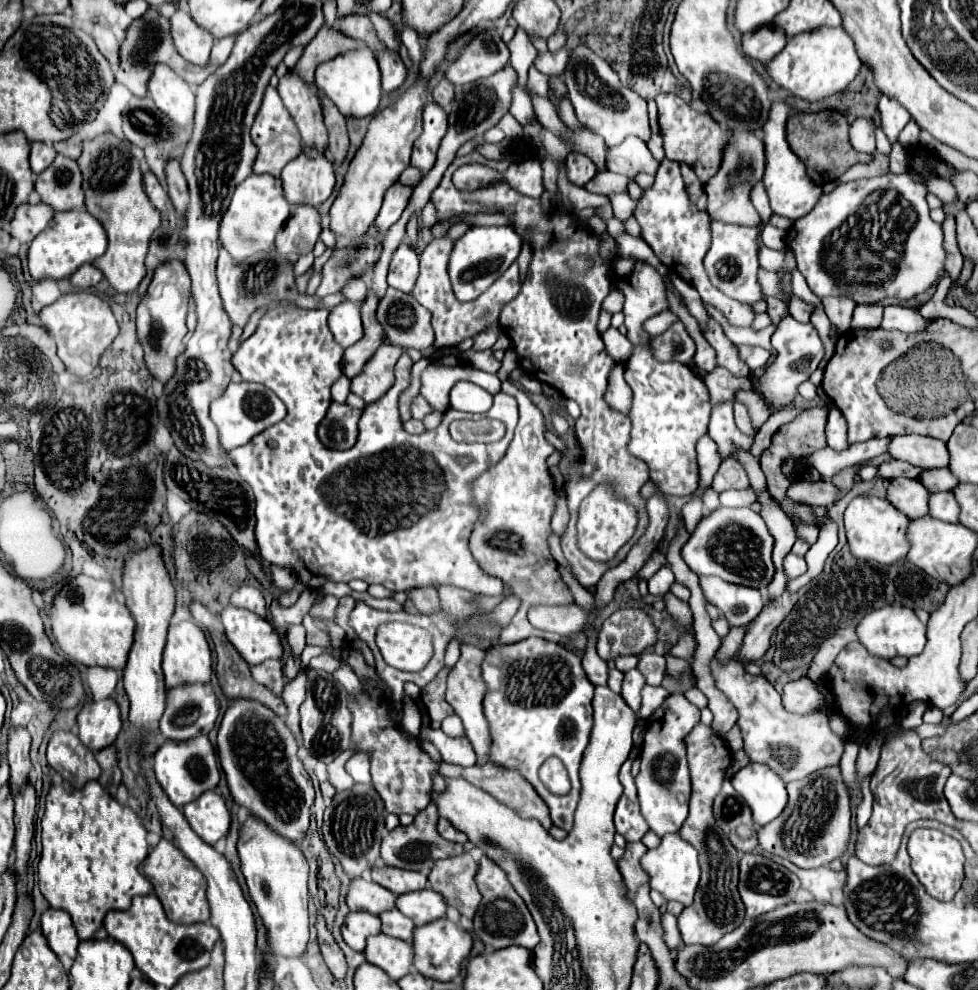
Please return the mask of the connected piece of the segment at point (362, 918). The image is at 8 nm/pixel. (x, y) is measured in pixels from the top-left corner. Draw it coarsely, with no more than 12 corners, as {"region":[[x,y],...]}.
{"region":[[349,912],[341,926],[347,946],[363,952],[365,938],[379,934],[379,918]]}

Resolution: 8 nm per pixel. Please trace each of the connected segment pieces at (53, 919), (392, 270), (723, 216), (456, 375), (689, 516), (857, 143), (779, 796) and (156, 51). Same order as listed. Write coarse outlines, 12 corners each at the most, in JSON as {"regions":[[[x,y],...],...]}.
{"regions":[[[43,912],[41,930],[57,956],[75,958],[79,938],[67,912]],[[411,246],[393,252],[387,282],[411,292],[419,276],[419,258]],[[735,132],[705,184],[707,214],[757,226],[749,190],[765,172],[763,140]],[[431,362],[421,376],[421,396],[435,410],[449,408],[459,380],[489,394],[501,390],[497,374],[459,362],[453,368]],[[695,494],[683,506],[689,532],[703,514],[703,500]],[[855,120],[849,142],[857,152],[875,152],[873,120]],[[749,762],[731,784],[759,826],[787,804],[785,784],[767,764]],[[135,20],[121,44],[115,80],[147,94],[153,64],[165,62],[199,86],[211,72],[183,60],[169,20]]]}

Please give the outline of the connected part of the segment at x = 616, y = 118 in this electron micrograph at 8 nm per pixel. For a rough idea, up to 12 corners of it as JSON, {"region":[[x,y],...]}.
{"region":[[577,46],[565,86],[607,146],[651,138],[647,102],[607,60]]}

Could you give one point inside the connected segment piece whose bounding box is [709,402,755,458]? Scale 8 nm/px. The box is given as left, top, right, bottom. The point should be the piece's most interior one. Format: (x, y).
(722, 429)

